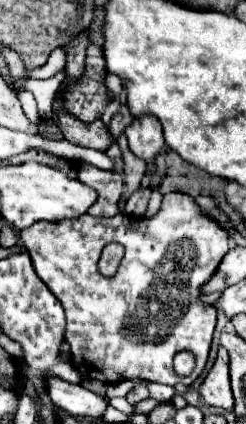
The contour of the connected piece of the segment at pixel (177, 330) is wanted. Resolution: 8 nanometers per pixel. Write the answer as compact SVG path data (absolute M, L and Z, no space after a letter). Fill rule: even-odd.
M170 192L170 194L164 194L164 200L162 200L162 206L160 210L152 216L152 218L132 218L132 216L126 216L126 214L118 214L114 218L94 218L90 214L84 214L82 218L76 218L74 222L36 222L36 226L30 226L28 230L22 230L20 232L20 240L24 242L32 262L34 262L34 268L36 268L36 274L46 282L46 286L54 292L54 296L60 300L60 304L64 306L66 310L66 332L64 332L64 340L70 344L70 364L82 374L82 378L90 378L90 380L102 380L106 384L114 384L114 382L122 382L122 380L134 380L134 378L144 378L144 380L150 380L150 382L160 382L160 384L168 384L168 386L174 386L178 382L190 386L202 372L204 364L206 364L206 358L208 358L208 350L210 350L210 342L212 342L212 332L214 332L214 326L216 326L216 308L210 306L210 304L204 304L200 302L200 288L214 276L214 272L218 270L222 258L226 256L226 250L230 250L230 242L228 242L228 234L218 230L218 226L214 226L214 222L210 222L210 218L206 218L206 214L200 212L200 206L194 202L192 196L188 194L180 194L180 192ZM110 242L118 242L126 248L126 254L116 270L114 276L106 278L98 272L98 260L100 260L100 254L104 250L106 244ZM182 350L188 350L194 354L196 358L196 366L192 370L192 374L188 376L178 376L176 370L174 370L174 356Z

